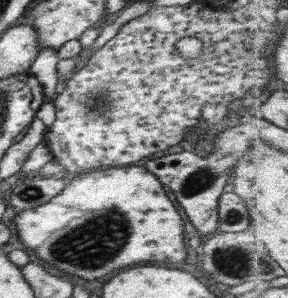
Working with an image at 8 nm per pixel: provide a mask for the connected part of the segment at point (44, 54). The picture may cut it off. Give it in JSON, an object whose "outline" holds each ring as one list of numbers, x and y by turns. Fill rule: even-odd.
{"outline":[[40,48,35,55,28,72,42,86,43,101,49,102,55,95,57,81,56,64,60,59,57,50,52,48]]}

